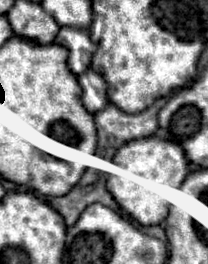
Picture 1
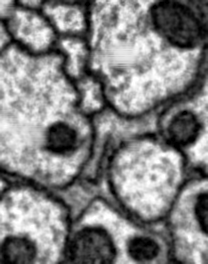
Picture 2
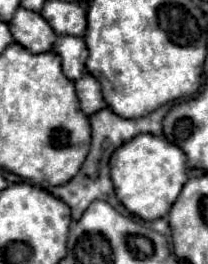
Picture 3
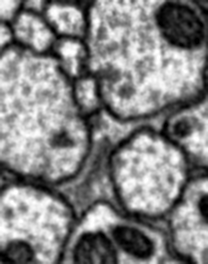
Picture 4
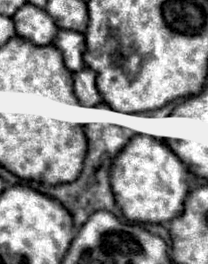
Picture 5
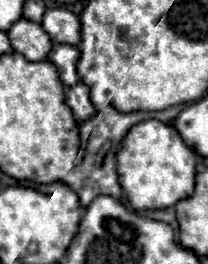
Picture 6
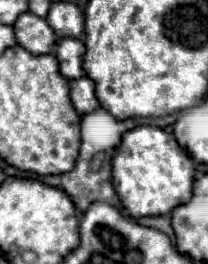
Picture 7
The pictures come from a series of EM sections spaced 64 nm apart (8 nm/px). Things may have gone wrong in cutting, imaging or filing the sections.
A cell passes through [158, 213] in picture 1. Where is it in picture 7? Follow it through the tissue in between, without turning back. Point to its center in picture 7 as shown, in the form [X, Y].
[152, 175]

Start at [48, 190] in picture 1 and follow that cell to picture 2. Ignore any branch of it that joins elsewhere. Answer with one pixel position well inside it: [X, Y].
[24, 115]

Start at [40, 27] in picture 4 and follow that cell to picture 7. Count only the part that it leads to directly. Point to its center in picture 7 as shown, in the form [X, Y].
[33, 33]

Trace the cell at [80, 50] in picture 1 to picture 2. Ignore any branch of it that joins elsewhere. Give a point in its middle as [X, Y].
[76, 50]

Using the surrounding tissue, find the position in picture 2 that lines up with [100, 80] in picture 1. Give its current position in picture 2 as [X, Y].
[99, 83]

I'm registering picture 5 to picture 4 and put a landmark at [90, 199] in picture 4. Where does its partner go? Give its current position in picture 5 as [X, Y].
[89, 209]

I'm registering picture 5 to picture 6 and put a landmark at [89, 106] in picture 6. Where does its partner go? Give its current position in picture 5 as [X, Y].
[94, 94]

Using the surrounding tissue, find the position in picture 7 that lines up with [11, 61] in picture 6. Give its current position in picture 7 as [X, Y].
[15, 54]

